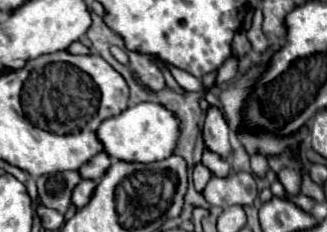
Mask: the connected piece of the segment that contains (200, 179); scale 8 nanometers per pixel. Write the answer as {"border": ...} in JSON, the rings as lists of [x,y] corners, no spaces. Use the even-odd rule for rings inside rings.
{"border":[[[196,164],[194,166],[194,186],[196,186],[196,190],[202,194],[204,192],[204,188],[206,188],[206,184],[210,182],[210,178],[212,178],[212,172],[206,168],[206,166],[202,166],[202,164]]]}

